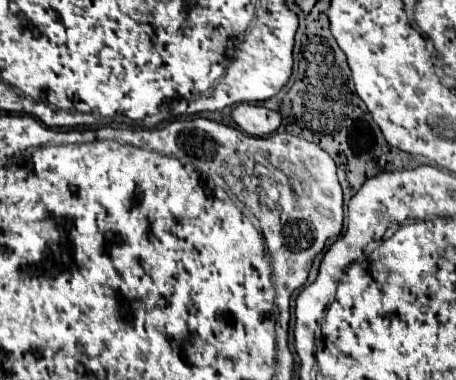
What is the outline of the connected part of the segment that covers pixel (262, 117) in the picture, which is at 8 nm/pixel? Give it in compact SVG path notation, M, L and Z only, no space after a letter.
M238 104L232 112L232 118L244 132L252 136L272 134L282 122L280 112L268 110L264 106L252 106L252 104Z

